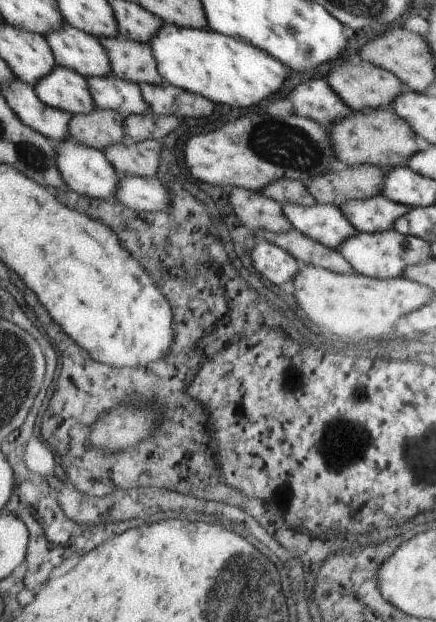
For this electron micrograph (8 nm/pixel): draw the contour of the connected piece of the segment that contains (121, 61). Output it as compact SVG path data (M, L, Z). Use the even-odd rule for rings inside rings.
M103 38L112 59L114 74L139 84L163 86L167 82L160 71L156 51L152 43L135 42L130 38Z

